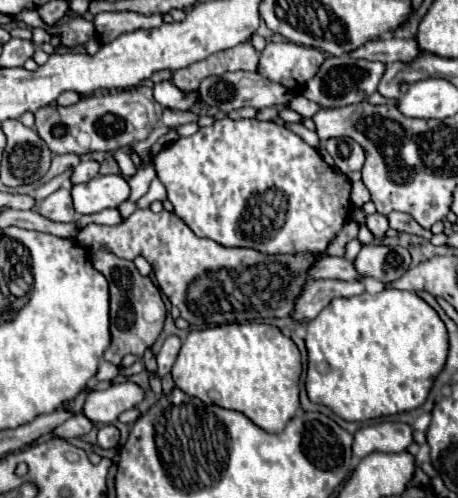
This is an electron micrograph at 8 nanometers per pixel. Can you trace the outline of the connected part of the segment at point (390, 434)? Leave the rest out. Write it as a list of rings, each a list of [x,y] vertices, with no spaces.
[[[379,421],[365,425],[355,432],[353,454],[363,458],[375,450],[379,452],[403,452],[413,442],[413,430],[405,422]]]

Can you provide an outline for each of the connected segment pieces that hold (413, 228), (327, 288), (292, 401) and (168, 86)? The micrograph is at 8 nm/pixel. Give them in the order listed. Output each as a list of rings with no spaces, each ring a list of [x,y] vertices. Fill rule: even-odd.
[[[391,212],[389,216],[389,226],[393,230],[399,230],[399,232],[409,232],[409,234],[421,234],[425,238],[431,238],[431,230],[425,230],[421,228],[419,224],[415,224],[415,220],[411,220],[411,216],[407,216],[405,212]]]
[[[313,280],[305,286],[301,298],[295,304],[293,318],[307,322],[315,318],[333,298],[359,296],[365,290],[363,282],[343,282],[343,280]]]
[[[259,322],[223,324],[205,330],[191,330],[173,364],[171,376],[185,394],[243,412],[267,432],[283,432],[299,408],[301,354],[291,338],[279,328]]]
[[[169,80],[155,84],[153,96],[163,108],[169,108],[169,110],[175,110],[175,112],[187,110],[187,96],[183,92],[179,92],[179,88],[175,88],[175,84],[171,84]]]

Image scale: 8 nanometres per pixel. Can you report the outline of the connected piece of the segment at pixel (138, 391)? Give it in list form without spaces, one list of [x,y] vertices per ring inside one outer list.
[[[127,380],[107,390],[91,392],[83,404],[83,414],[91,422],[113,424],[121,412],[137,406],[141,400],[143,400],[143,388]]]

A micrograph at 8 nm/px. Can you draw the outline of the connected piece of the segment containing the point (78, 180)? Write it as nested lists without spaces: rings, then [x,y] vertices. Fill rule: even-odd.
[[[81,160],[71,176],[73,184],[83,184],[89,182],[91,178],[95,178],[99,174],[99,162],[97,160]]]

